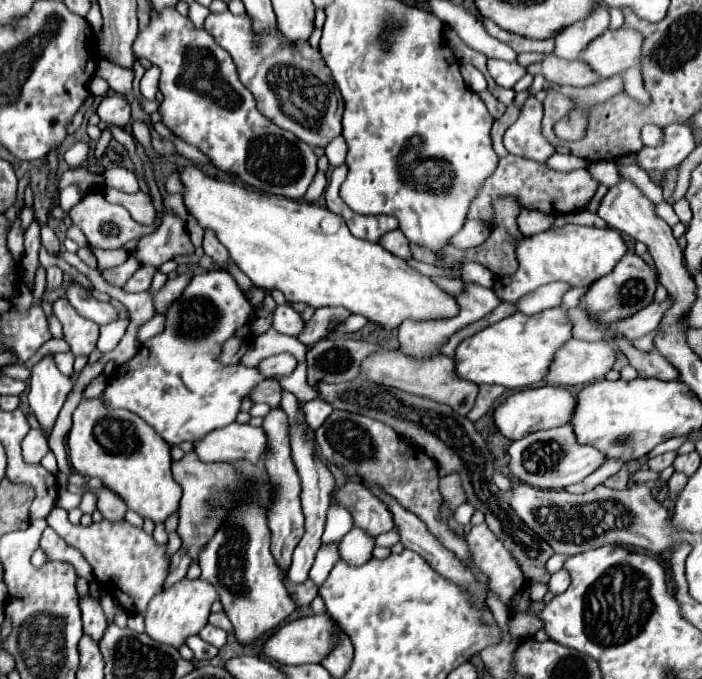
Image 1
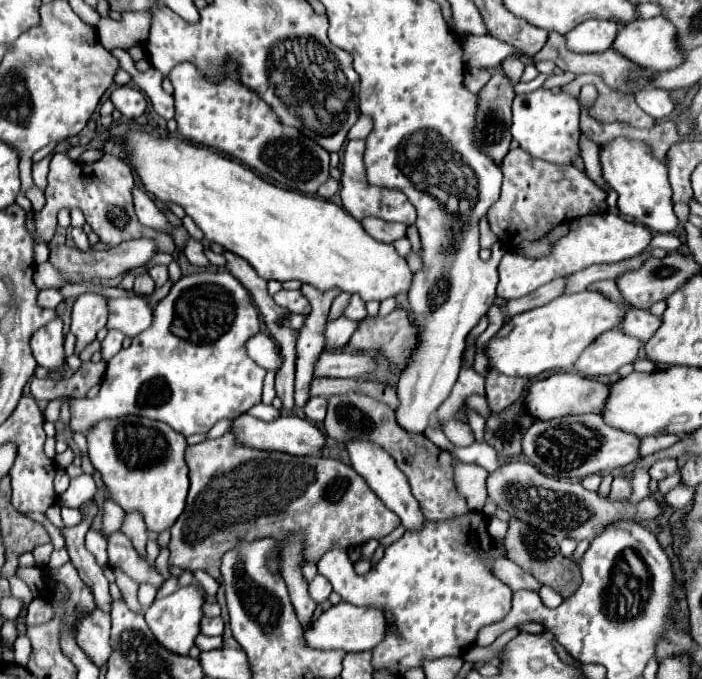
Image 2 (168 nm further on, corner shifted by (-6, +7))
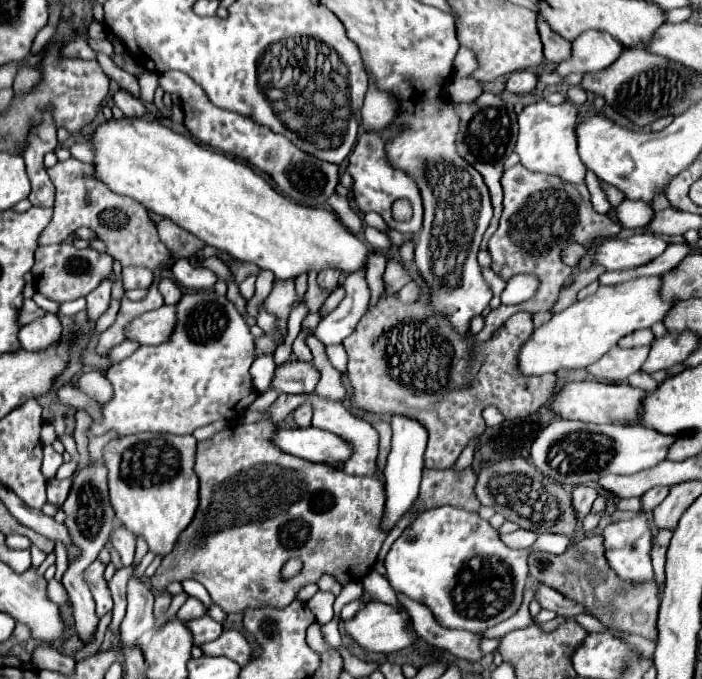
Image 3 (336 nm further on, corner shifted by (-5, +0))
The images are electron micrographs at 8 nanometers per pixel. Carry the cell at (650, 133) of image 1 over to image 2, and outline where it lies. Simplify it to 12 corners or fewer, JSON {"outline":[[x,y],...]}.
{"outline":[[642,89],[636,103],[656,121],[676,109],[664,89]]}

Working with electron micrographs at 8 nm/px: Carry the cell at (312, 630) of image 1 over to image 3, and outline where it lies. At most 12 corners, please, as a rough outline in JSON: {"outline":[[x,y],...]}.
{"outline":[[383,602],[343,620],[367,652],[387,654],[413,644],[409,616]]}

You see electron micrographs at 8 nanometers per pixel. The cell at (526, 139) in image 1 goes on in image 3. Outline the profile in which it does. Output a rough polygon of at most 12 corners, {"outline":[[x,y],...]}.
{"outline":[[529,104],[517,116],[515,152],[531,172],[571,184],[577,154],[577,106]]}

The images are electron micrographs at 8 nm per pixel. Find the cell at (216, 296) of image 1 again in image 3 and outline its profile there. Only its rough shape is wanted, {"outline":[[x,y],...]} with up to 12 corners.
{"outline":[[211,290],[107,370],[89,436],[193,434],[255,402],[255,336]]}

